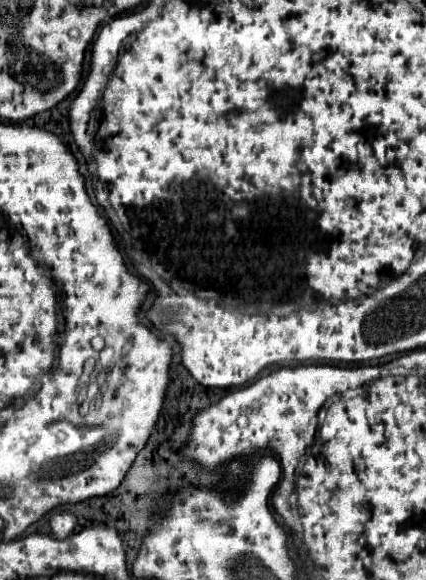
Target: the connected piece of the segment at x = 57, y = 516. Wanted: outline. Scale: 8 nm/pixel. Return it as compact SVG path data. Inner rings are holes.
M53 513L51 515L51 529L53 529L53 535L57 537L57 539L65 539L67 535L71 535L73 533L73 529L75 529L75 525L77 525L77 517L75 515L71 515L71 513Z

